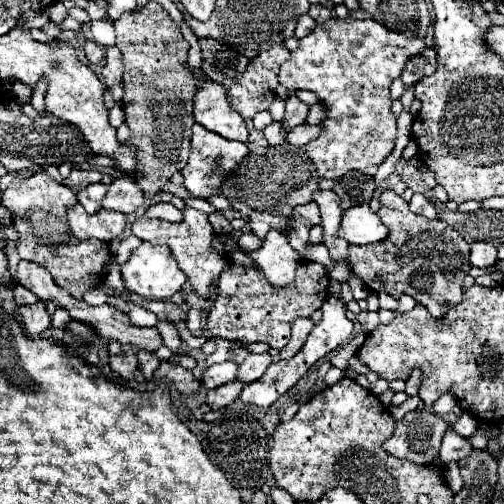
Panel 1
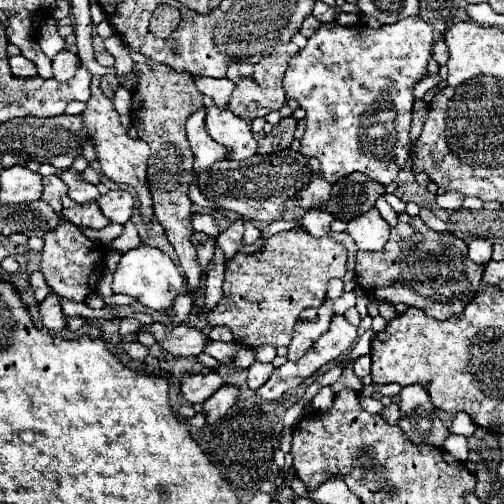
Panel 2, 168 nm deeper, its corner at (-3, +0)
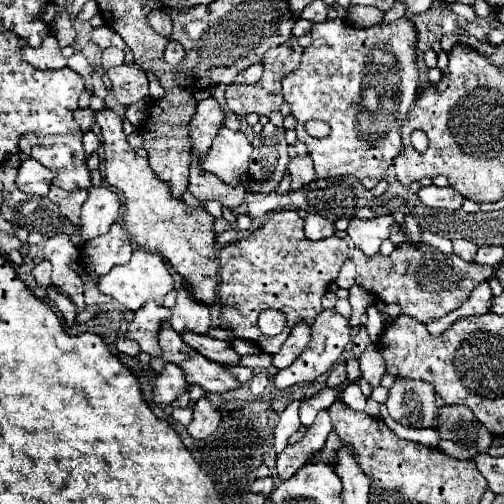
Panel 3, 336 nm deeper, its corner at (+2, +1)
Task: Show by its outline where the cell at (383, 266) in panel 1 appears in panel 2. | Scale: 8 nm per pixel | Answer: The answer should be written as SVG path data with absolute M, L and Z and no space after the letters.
M400 214L398 226L390 232L390 240L380 252L356 254L356 280L368 298L386 300L390 304L408 304L420 308L434 320L448 320L464 312L466 296L478 290L484 266L468 260L466 242L430 230L418 216Z

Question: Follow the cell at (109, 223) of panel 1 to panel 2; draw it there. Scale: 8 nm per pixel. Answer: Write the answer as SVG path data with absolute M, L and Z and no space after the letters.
M62 196L62 214L72 224L86 226L86 228L94 228L94 230L100 230L100 228L104 228L110 222L110 220L104 218L104 214L100 212L100 208L98 208L96 202L76 204L68 196Z

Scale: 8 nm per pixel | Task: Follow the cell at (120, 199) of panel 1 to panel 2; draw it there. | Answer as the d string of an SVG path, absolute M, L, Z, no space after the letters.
M110 190L108 194L100 196L98 206L102 210L102 214L118 224L126 224L132 216L132 208L134 208L134 198L130 192L126 190Z

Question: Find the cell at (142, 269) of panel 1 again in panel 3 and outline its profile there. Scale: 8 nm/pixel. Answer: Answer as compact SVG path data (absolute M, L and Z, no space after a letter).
M137 249L137 251L133 251L133 257L129 263L115 265L107 275L101 277L99 289L101 289L101 293L107 293L113 299L117 299L119 303L123 303L127 309L137 311L147 301L154 301L157 305L162 305L167 293L173 291L173 277L167 270L161 255Z

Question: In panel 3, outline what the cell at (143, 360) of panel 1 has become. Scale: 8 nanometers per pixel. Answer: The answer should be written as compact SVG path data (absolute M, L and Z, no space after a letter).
M145 303L139 311L135 311L135 319L127 327L127 337L137 341L143 353L159 357L159 329L161 323L171 321L171 315L173 311L167 307L161 307L157 303Z

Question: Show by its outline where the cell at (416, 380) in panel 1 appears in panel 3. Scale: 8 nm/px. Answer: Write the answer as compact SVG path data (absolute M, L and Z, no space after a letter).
M397 379L395 385L389 389L389 399L385 405L389 417L413 429L431 427L437 417L435 389L427 381Z

